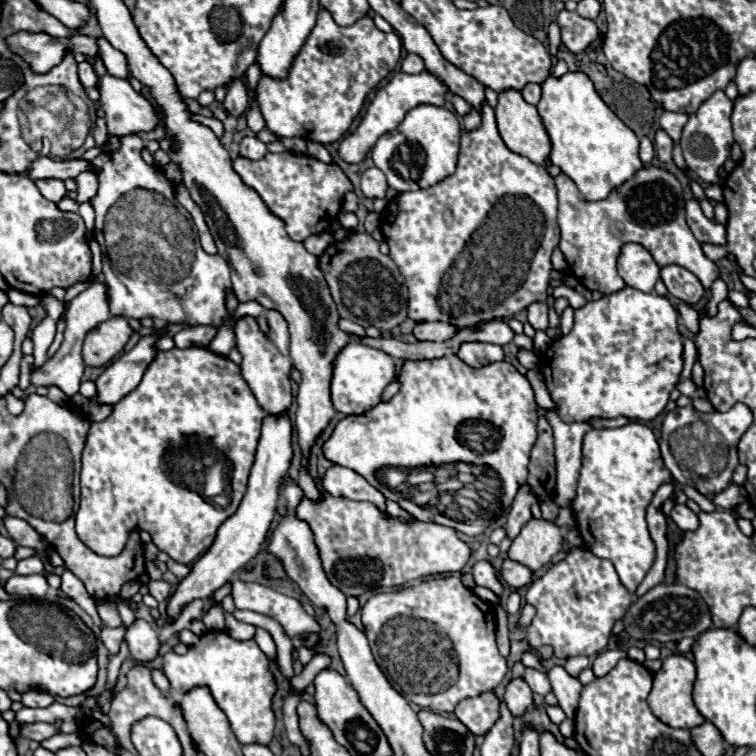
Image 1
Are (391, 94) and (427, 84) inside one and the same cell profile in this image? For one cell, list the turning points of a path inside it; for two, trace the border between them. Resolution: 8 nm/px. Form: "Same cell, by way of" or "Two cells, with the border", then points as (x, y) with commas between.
Same cell, by way of (408, 87)

